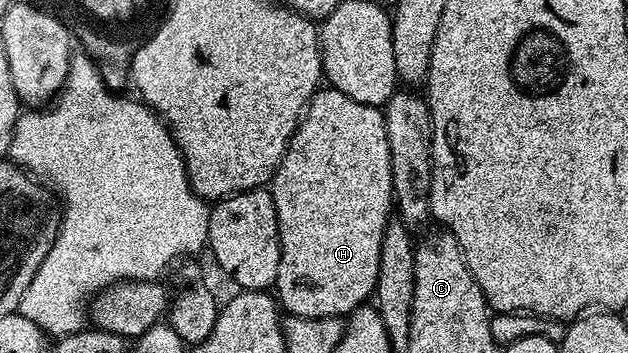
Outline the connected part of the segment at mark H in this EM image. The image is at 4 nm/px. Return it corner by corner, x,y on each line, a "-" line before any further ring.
331,85
317,90
311,101
308,102
308,106
304,108
304,114
296,128
296,132
292,134
292,140
288,142
288,148
284,150
280,167
272,178
270,190
272,200
276,206
278,233
280,234
280,260
278,261
278,273
274,284
274,295
279,306
288,315
297,315
303,319
330,317
331,315
347,317
356,308
365,306
373,298
376,289
378,253
382,253
382,233
386,229
388,220
394,211
392,170
390,169
390,141
386,137
386,121
384,120
383,110
370,105
362,105
362,101
354,101
350,97
346,97
346,93
337,91

